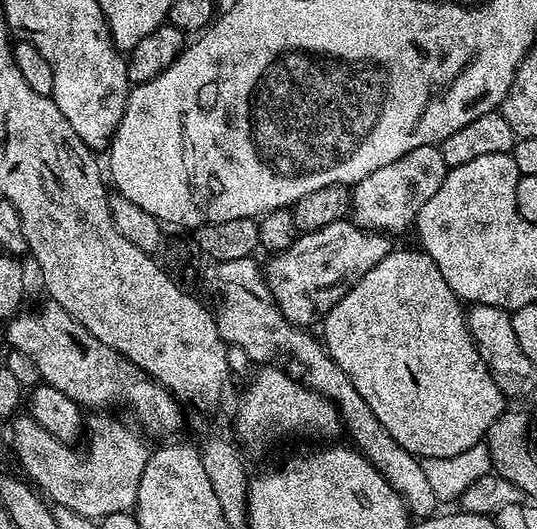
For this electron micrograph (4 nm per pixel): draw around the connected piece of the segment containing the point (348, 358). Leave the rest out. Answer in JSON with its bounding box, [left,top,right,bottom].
[323,248,507,459]

